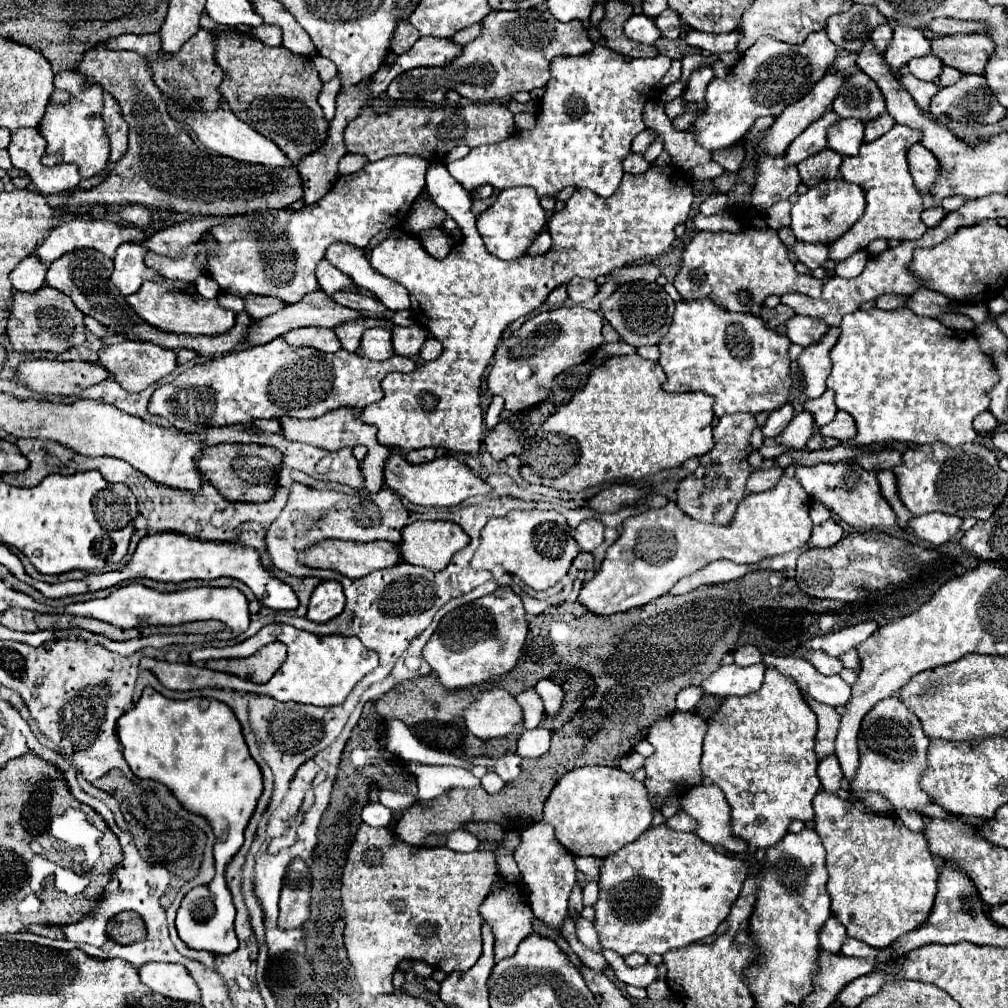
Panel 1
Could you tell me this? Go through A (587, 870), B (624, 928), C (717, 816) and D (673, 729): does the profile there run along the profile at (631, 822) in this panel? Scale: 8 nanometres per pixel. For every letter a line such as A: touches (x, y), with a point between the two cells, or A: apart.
A: touches (589, 855)
B: touches (627, 844)
C: apart
D: touches (648, 796)

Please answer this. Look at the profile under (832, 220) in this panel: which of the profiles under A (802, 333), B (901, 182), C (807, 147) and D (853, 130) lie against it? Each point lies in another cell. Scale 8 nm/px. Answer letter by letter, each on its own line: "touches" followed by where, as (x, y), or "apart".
A: apart
B: touches (863, 210)
C: apart
D: apart

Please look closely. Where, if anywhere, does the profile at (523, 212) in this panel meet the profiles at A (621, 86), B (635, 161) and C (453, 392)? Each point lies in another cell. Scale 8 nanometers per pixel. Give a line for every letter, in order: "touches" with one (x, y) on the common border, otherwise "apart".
A: touches (521, 186)
B: apart
C: touches (489, 251)

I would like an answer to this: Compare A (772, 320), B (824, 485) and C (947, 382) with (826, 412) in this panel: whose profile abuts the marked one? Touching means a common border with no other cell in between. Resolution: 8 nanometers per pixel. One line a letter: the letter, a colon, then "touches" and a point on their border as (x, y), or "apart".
A: apart
B: apart
C: touches (834, 397)

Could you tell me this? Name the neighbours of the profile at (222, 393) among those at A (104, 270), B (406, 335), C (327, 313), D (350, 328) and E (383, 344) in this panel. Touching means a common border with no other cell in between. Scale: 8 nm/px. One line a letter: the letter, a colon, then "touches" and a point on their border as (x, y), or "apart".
A: touches (224, 353)
B: touches (405, 356)
C: touches (267, 342)
D: touches (348, 351)
E: touches (373, 359)

